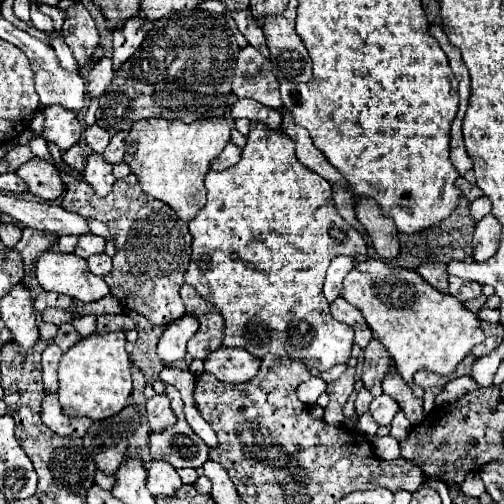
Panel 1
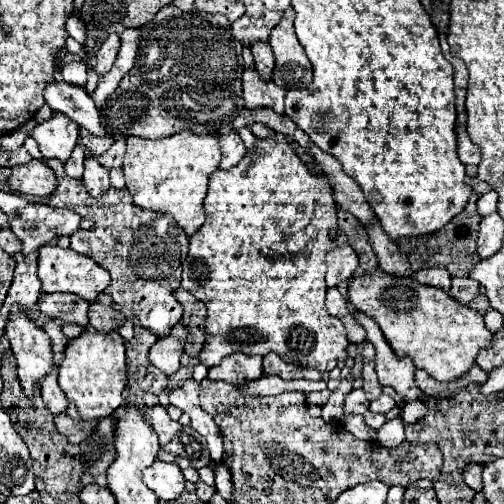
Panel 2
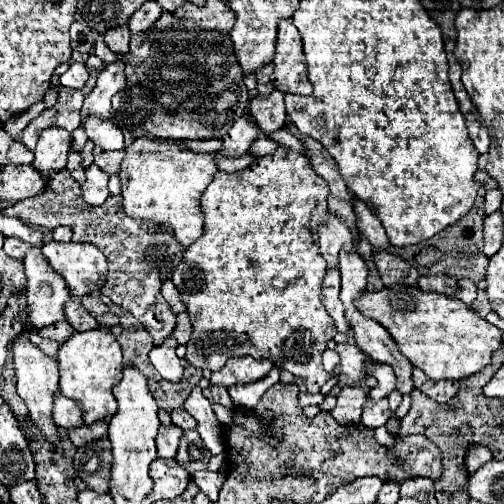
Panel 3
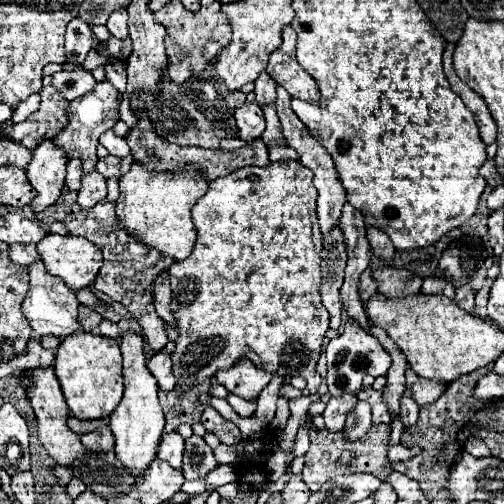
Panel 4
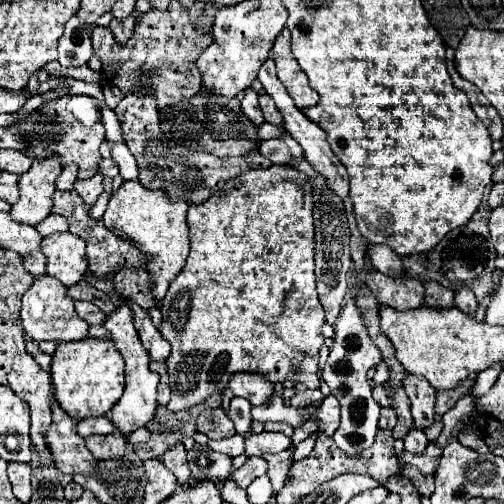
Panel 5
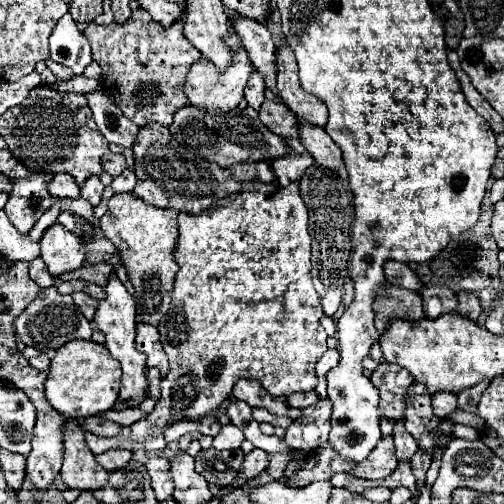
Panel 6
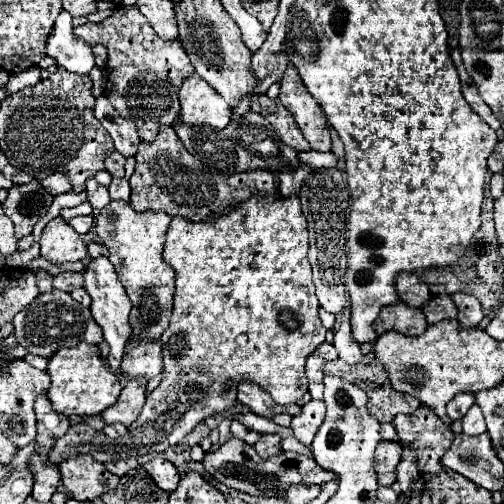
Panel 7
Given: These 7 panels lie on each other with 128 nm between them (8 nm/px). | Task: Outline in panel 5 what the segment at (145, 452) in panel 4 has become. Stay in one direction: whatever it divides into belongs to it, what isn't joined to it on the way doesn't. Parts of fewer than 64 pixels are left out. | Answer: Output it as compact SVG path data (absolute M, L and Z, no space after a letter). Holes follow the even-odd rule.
M126 302L120 308L116 308L106 318L104 326L108 328L112 342L116 344L116 348L120 350L120 354L126 360L126 388L124 388L124 394L118 400L118 404L110 410L112 412L112 424L116 426L116 430L122 436L130 436L134 430L138 430L138 428L150 424L152 420L156 420L156 408L158 408L156 386L158 386L158 376L156 376L156 372L152 372L148 368L150 356L148 356L146 348L142 346L142 342L138 338L138 332L134 328L134 314L132 314L132 310L128 308Z

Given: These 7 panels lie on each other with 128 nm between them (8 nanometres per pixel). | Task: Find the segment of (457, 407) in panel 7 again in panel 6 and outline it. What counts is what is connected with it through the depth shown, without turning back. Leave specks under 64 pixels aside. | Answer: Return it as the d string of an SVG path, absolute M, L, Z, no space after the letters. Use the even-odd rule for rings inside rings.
M482 380L478 384L474 384L472 388L464 388L458 394L458 410L466 410L466 412L476 412L476 406L480 402L480 396L484 394L484 390L488 388L490 380Z

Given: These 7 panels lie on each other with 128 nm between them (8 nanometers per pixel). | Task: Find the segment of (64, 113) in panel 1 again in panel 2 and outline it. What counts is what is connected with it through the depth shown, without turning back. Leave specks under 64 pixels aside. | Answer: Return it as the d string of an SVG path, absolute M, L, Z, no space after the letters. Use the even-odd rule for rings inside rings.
M54 112L48 120L36 124L28 136L38 142L40 152L46 160L58 158L66 162L78 140L78 126L68 120L68 116Z

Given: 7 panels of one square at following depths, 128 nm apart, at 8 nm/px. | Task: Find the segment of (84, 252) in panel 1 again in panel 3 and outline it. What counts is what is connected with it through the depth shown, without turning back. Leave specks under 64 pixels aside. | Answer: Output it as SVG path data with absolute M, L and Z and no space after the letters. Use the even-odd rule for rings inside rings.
M65 168L56 172L40 196L28 198L18 202L12 208L4 208L2 214L20 216L28 224L42 226L42 228L56 228L56 226L70 226L74 236L72 242L90 242L108 260L108 280L100 290L108 296L116 306L128 310L154 338L154 344L160 346L164 338L168 338L176 326L176 314L168 306L168 302L160 294L160 286L164 284L164 276L172 276L174 268L182 262L184 248L174 238L170 228L136 220L124 214L122 196L108 196L102 206L92 206L84 202L80 184L76 182Z

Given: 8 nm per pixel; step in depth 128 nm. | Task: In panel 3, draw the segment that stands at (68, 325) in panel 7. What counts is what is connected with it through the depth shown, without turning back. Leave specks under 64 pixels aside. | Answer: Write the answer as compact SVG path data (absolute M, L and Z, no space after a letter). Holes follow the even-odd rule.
M40 244L32 246L24 256L26 266L26 294L28 294L28 318L36 328L66 320L64 304L70 298L70 292L64 280L50 270L48 262L42 260Z

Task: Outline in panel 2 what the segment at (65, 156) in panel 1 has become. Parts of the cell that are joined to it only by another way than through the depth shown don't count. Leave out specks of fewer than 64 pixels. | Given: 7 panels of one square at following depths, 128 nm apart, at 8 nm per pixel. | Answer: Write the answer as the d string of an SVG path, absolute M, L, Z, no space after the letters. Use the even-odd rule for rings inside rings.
M76 146L72 156L68 158L68 162L64 164L66 166L66 174L72 176L72 178L82 178L82 172L84 172L84 148L82 146Z

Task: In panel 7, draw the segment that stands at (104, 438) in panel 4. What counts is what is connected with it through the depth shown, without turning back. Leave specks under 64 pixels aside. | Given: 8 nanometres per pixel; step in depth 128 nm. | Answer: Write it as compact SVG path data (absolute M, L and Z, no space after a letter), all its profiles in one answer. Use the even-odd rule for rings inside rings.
M120 458L120 460L114 460L114 462L106 462L104 466L106 466L108 472L112 472L116 476L124 476L128 470L132 470L132 468L138 466L138 460L136 458L128 458L128 460Z

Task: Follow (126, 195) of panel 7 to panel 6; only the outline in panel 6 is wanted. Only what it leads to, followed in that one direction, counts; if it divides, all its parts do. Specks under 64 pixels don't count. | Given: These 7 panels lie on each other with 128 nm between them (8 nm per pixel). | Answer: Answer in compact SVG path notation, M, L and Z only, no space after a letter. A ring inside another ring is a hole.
M126 168L126 170L124 170L120 176L116 176L114 182L112 182L114 192L132 192L134 186L136 186L136 174L134 174L134 170L130 170L130 168Z

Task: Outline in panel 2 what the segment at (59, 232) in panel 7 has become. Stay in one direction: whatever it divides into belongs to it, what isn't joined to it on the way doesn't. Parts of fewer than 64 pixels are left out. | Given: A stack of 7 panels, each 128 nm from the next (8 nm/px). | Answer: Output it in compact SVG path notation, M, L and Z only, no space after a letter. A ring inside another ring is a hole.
M42 246L38 256L38 278L44 292L74 292L80 298L94 302L110 284L110 274L88 256L80 256L74 250L62 250L58 246Z

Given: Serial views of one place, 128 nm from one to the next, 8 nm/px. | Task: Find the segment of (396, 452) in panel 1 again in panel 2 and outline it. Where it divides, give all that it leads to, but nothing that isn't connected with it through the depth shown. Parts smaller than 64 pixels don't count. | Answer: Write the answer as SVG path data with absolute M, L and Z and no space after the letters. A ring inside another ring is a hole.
M394 418L390 422L386 422L380 432L376 434L376 442L382 448L396 448L398 444L404 442L404 420L402 418Z

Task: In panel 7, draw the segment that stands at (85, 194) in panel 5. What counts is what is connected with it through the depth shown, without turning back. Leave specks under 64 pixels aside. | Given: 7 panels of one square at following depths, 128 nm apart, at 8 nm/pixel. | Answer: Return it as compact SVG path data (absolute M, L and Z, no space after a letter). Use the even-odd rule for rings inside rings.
M90 178L86 182L86 196L88 196L88 202L92 204L92 208L96 208L96 210L102 210L112 200L110 194L108 194L108 188L102 186L102 184L98 184L94 178Z

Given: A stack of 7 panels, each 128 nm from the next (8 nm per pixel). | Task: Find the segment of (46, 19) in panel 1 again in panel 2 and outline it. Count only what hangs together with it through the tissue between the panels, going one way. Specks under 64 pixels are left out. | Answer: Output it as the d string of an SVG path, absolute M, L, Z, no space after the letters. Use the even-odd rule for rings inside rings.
M74 14L74 16L70 16L68 20L66 20L66 24L64 24L64 30L74 38L74 40L78 40L80 44L84 44L84 38L86 38L86 28L84 28L84 24L82 24L82 20Z

